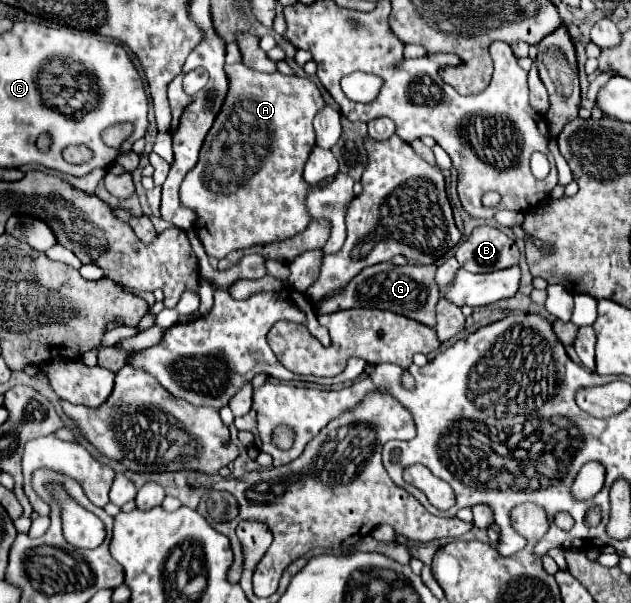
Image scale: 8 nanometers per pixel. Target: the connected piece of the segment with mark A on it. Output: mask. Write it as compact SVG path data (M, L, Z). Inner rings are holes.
M244 63L226 65L226 73L230 79L226 103L204 141L196 167L184 177L180 187L182 203L198 213L194 225L198 237L206 253L216 259L250 245L294 237L308 227L312 217L306 209L306 195L318 184L306 183L302 171L312 147L316 145L312 119L324 107L318 87L308 79L296 75L286 77L280 71L260 73Z

